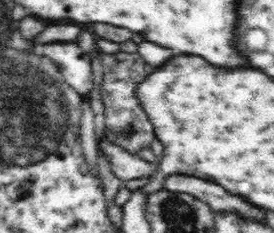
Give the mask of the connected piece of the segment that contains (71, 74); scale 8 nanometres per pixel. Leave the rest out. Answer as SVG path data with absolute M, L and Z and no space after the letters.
M48 43L42 53L56 63L65 83L84 97L93 87L91 54L84 55L74 43Z

